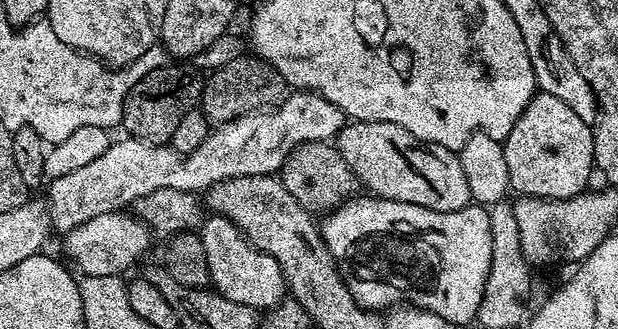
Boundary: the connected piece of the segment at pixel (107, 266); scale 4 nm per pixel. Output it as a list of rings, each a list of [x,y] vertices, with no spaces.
[[[114,212],[95,216],[64,235],[68,261],[81,269],[84,276],[121,276],[149,250],[151,231],[129,212]]]

